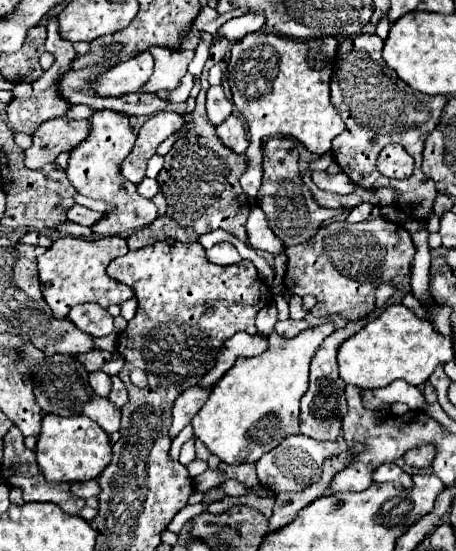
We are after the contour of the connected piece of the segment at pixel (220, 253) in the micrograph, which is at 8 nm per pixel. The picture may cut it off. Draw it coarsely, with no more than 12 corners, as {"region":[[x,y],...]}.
{"region":[[230,242],[210,248],[208,260],[222,266],[242,262]]}

